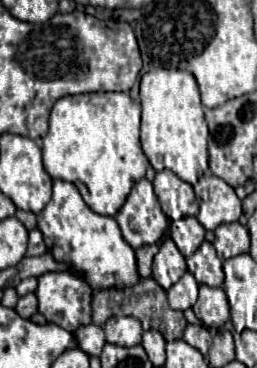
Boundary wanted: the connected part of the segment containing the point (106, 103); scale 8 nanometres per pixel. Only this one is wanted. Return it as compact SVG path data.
M85 93L85 95L61 97L51 109L49 131L43 139L45 171L53 179L73 183L81 191L85 203L95 213L111 217L117 215L131 187L145 177L149 165L139 143L139 119L141 119L141 105L139 101L133 101L127 93Z

